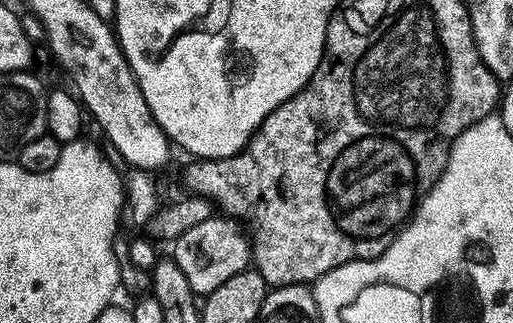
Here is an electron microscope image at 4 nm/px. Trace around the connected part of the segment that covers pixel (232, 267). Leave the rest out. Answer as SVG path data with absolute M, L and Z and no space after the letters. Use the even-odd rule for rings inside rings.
M214 214L206 218L206 222L198 222L198 226L190 226L186 234L171 241L171 259L175 260L178 270L186 274L186 282L190 282L197 297L209 296L222 282L234 278L234 274L245 271L250 264L250 242L240 234L240 227L233 219Z

